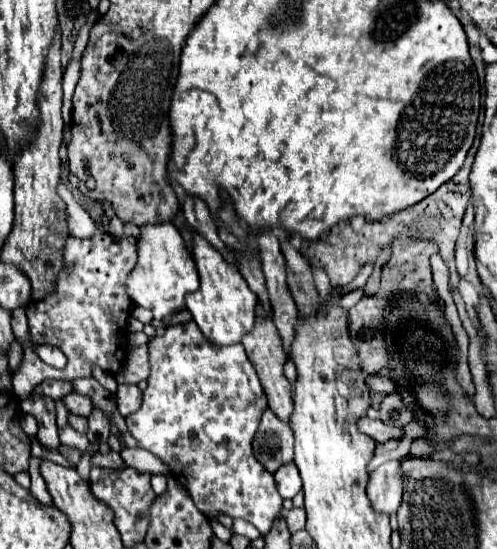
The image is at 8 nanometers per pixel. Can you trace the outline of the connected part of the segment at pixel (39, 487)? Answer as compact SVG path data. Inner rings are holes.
M31 463L29 465L29 475L31 475L31 487L29 487L29 493L33 499L37 499L39 503L45 503L49 505L51 503L51 495L45 487L45 481L41 477L41 471L39 471L39 463Z

